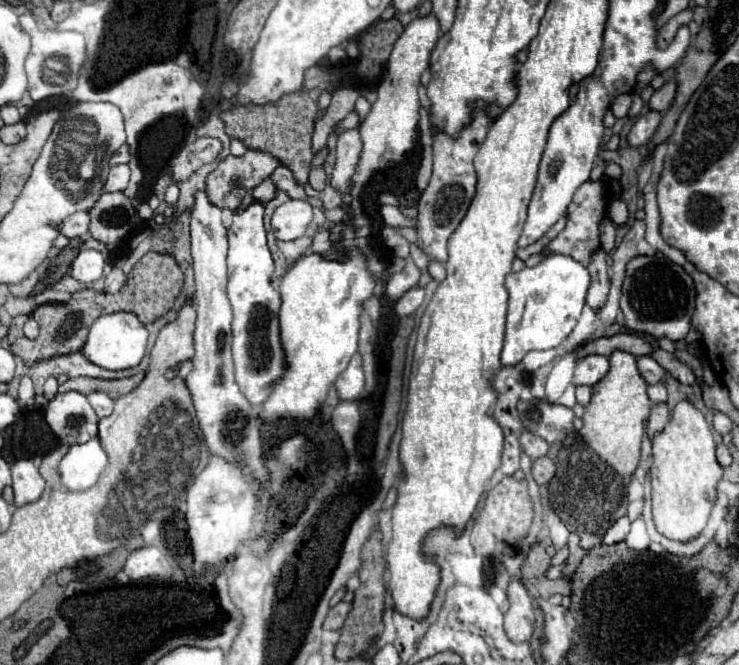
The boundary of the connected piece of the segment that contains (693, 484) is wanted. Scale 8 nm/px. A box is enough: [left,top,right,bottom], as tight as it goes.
[653,401,723,543]

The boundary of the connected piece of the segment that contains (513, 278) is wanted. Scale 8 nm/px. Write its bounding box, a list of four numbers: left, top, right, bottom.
[501,255,591,367]

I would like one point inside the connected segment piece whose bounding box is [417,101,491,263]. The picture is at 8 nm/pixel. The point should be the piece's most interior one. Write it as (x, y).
(441, 208)

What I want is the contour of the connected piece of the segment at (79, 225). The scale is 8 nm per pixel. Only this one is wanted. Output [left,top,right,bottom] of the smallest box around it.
[63,213,91,239]

